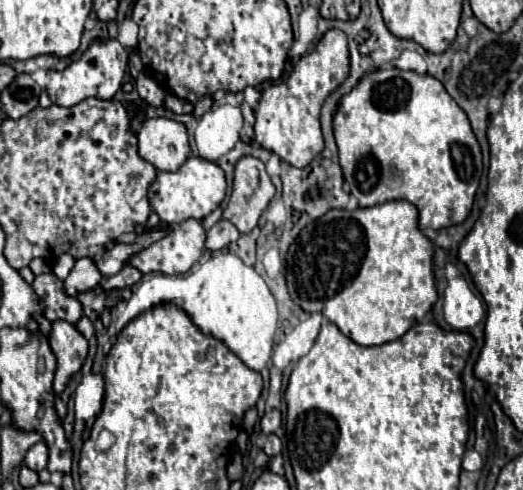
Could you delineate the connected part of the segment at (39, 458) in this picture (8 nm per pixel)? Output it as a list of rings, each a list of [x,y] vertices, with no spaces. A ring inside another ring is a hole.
[[[40,441],[26,453],[24,465],[28,465],[32,471],[40,473],[42,469],[46,469],[46,463],[48,463],[48,449],[46,449],[46,443]]]

